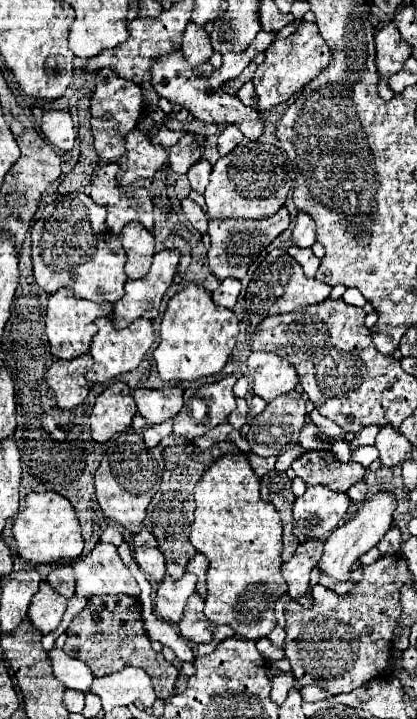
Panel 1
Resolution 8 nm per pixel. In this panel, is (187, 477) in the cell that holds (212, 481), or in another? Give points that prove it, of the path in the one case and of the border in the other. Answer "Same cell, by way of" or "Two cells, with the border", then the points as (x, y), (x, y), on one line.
Two cells, with the border (198, 553), (189, 540), (196, 508), (194, 491), (197, 484), (201, 481), (202, 475), (205, 474), (208, 467), (211, 467), (216, 462), (216, 459)

